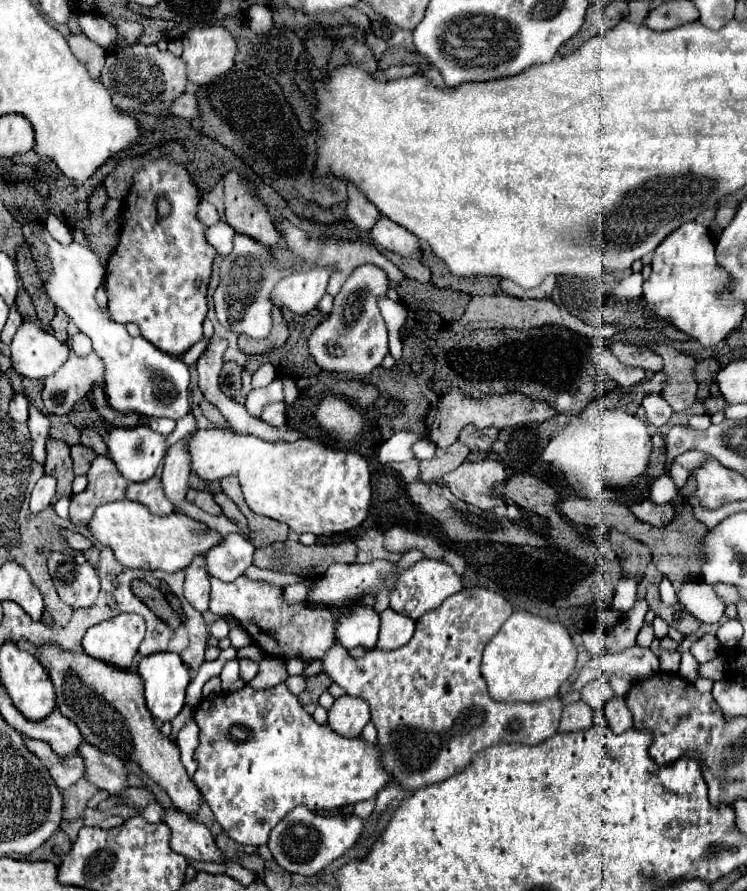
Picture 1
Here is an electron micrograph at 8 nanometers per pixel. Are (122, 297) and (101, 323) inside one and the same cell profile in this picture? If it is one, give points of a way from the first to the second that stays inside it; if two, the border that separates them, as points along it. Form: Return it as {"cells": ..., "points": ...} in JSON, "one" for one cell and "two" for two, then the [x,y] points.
{"cells":"two","points":[[107,308],[107,310],[109,311],[109,316],[114,321],[116,321],[116,323],[125,324]]}

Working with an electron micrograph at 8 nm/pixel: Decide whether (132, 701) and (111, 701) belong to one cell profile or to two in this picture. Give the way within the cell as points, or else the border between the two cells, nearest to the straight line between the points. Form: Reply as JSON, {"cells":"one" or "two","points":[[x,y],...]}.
{"cells":"one","points":[[121,703]]}

